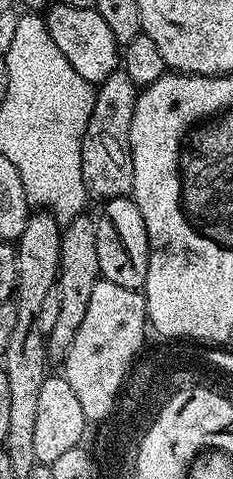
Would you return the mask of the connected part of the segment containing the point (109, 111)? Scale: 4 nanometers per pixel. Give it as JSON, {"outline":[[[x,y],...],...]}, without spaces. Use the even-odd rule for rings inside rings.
{"outline":[[[116,70],[102,80],[96,88],[94,110],[82,138],[82,182],[86,182],[86,190],[93,201],[107,202],[129,195],[134,186],[130,122],[134,118],[138,86],[123,70]]]}

